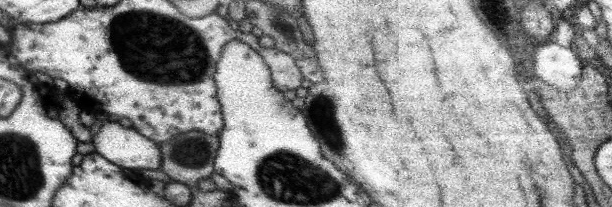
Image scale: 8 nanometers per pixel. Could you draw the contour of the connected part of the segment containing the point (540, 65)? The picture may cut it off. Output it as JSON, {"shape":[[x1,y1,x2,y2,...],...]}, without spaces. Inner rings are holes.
{"shape":[[547,40,532,53,534,74,547,84,566,93,580,86,584,63,575,49]]}

